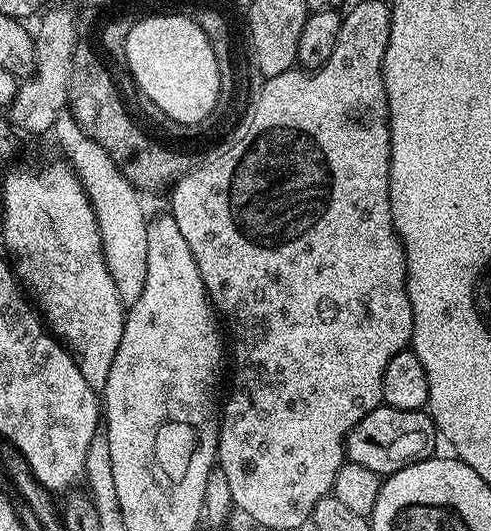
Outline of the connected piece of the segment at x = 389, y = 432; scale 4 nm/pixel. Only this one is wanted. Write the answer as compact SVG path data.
M379 404L375 410L368 412L368 416L364 416L364 420L355 424L352 432L347 436L346 458L356 464L364 464L364 468L372 468L372 472L376 472L380 476L389 476L412 464L435 457L437 450L434 449L437 448L438 442L440 443L438 428L425 409L405 410Z

